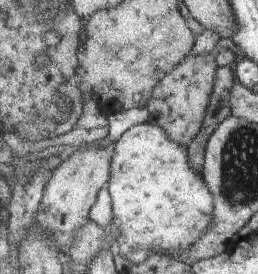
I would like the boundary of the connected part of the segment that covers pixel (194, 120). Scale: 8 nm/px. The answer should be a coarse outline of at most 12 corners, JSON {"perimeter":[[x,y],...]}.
{"perimeter":[[189,55],[153,92],[151,121],[188,146],[204,127],[215,62]]}

